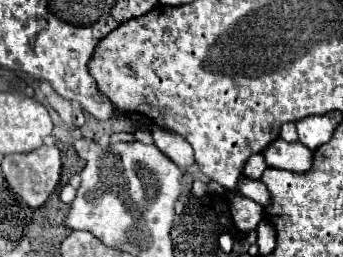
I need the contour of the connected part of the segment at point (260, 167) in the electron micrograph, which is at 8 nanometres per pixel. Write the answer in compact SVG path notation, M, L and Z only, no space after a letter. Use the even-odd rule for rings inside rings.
M254 155L254 157L250 157L250 161L246 161L244 175L246 175L246 177L252 177L252 179L258 179L258 177L262 177L262 173L264 173L266 167L268 167L268 165L266 165L264 157L262 157L262 155Z

